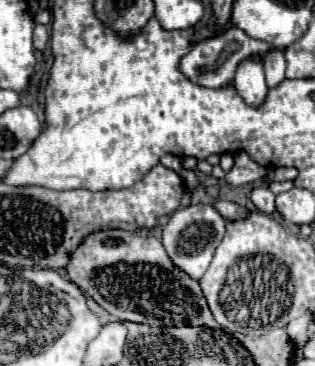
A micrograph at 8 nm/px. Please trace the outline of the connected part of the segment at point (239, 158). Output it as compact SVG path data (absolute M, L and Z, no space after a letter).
M239 151L239 153L235 153L235 165L225 175L225 181L229 185L237 187L237 185L247 185L247 183L263 181L265 177L267 177L267 169L261 167L259 163L255 163L253 159L249 159L249 155L245 155L243 151Z

